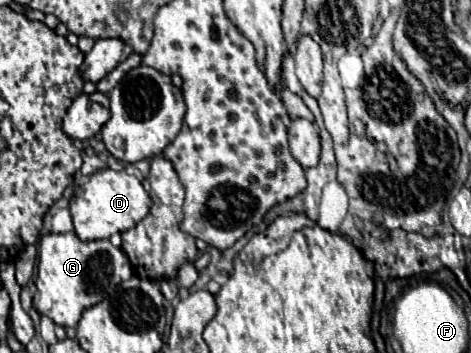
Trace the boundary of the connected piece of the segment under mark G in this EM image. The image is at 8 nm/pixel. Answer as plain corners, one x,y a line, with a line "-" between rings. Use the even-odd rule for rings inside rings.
74,232
44,234
38,244
38,274
34,308
60,326
76,326
82,312
102,302
120,282
132,276
132,266
124,250
110,240
80,240

